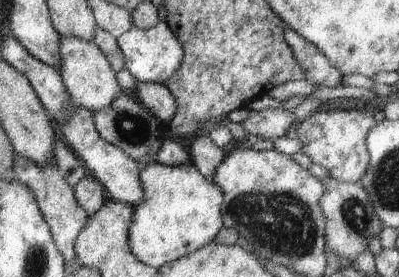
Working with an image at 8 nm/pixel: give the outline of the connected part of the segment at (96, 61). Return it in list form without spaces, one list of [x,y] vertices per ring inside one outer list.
[[[61,34],[59,40],[60,62],[58,72],[66,87],[70,99],[77,106],[88,109],[91,113],[104,110],[119,94],[123,93],[117,81],[116,73],[110,66],[103,52],[91,41],[85,41],[75,36]]]

